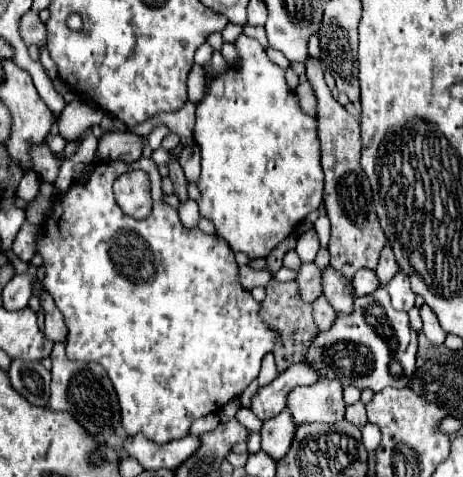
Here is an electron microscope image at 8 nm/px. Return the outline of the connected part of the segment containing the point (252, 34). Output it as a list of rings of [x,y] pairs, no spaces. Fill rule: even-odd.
[[[248,24],[243,26],[243,33],[253,39],[256,39],[265,48],[268,46],[266,32],[262,26],[250,26]]]

